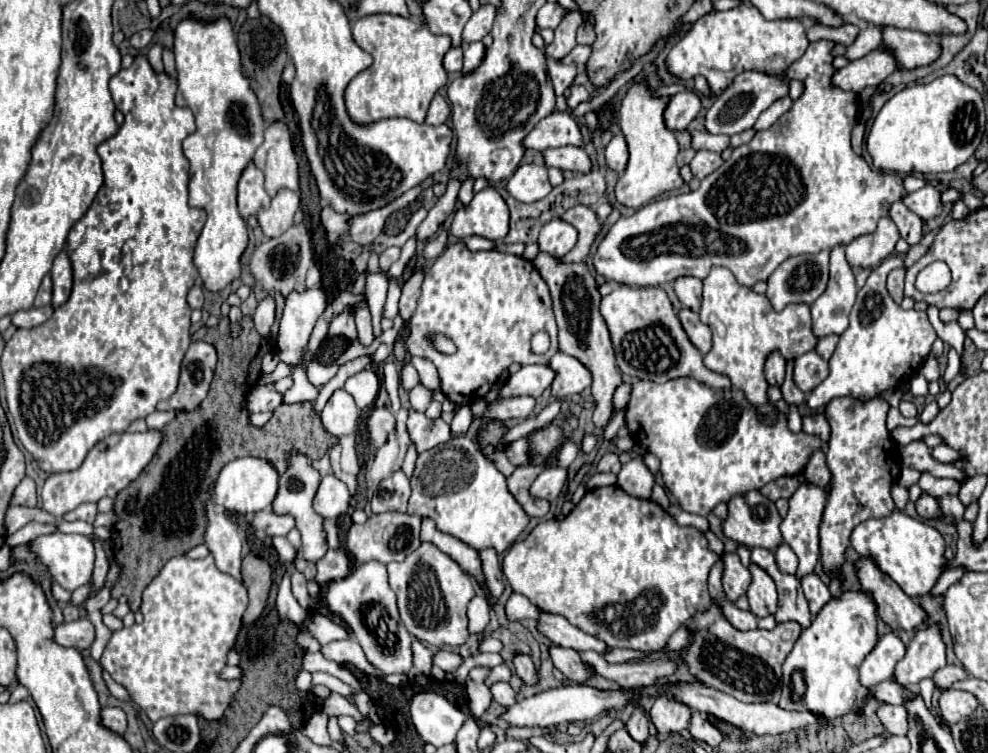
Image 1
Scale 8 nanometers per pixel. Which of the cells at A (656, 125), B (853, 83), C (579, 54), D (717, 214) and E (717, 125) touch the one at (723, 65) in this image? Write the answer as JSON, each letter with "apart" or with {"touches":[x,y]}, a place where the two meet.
{"A":"apart","B":"apart","C":"apart","D":{"touches":[797,60]},"E":{"touches":[746,71]}}

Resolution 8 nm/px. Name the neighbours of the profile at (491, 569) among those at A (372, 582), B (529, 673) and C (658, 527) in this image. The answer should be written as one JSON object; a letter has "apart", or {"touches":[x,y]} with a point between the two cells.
{"A":"apart","B":"apart","C":{"touches":[501,568]}}

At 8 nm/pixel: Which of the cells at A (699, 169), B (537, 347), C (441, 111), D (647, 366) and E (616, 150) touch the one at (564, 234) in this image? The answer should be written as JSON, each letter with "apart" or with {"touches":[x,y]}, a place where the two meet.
{"A":"apart","B":"apart","C":"apart","D":"apart","E":"apart"}

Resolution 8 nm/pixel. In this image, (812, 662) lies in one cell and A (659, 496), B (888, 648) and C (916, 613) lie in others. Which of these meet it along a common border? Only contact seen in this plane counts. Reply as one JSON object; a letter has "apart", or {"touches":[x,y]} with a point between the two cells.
{"A":"apart","B":{"touches":[862,663]},"C":{"touches":[873,599]}}

